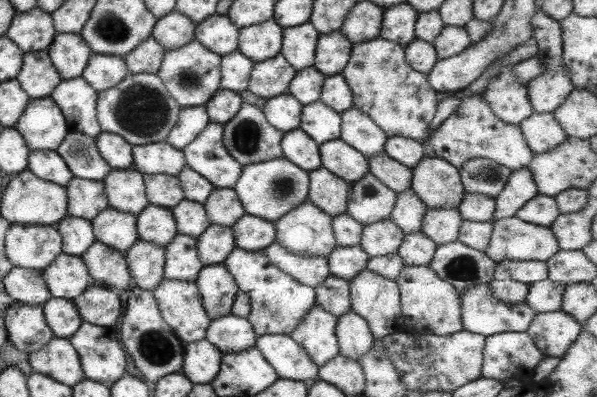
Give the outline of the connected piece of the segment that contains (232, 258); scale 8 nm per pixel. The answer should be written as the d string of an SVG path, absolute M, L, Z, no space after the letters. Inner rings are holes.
M235 246L223 260L223 266L232 275L238 291L249 297L250 312L246 318L257 336L289 335L315 303L313 288L294 281L279 268L269 264L261 250L250 252Z

